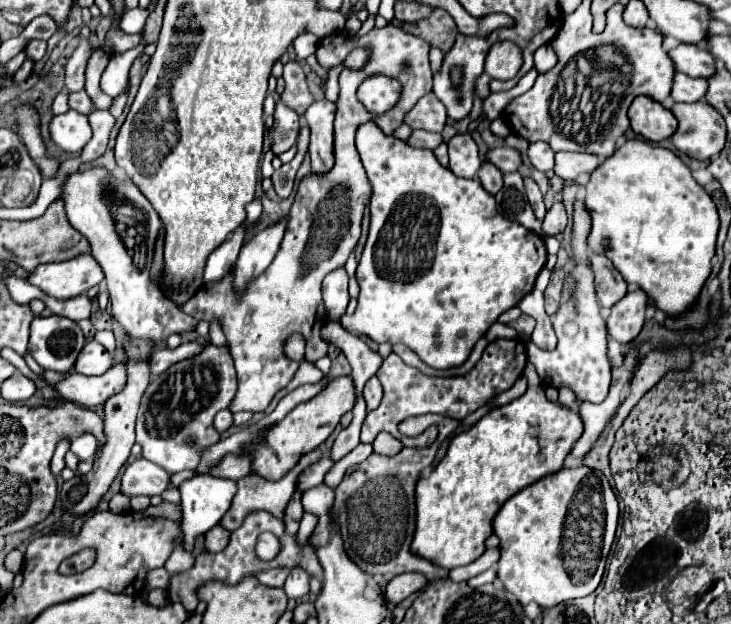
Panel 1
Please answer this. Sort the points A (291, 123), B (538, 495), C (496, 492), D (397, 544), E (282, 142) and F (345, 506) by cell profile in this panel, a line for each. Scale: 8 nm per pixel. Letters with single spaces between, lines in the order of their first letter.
A E
B
C
D F

